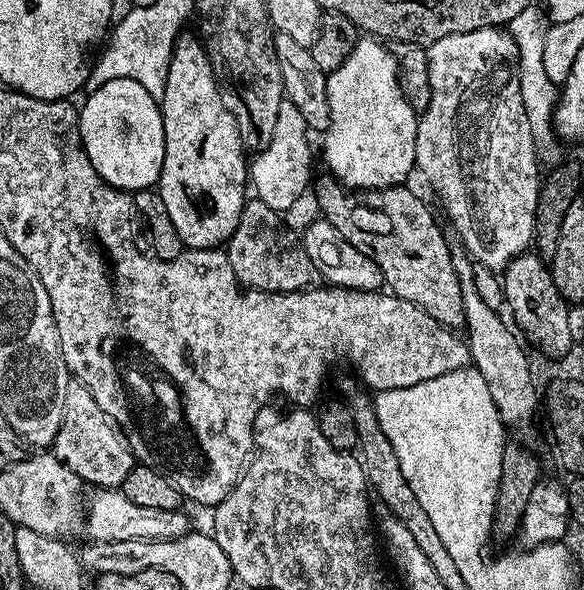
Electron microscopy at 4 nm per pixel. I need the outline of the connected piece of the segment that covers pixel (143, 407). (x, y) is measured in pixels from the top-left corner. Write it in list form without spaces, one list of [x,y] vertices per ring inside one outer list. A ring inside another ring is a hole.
[[[23,239],[23,243],[19,243],[19,247],[23,247],[23,251],[31,251],[31,259],[39,259],[39,263],[43,263],[43,259],[55,259],[56,257],[59,259],[59,263],[55,263],[55,267],[51,267],[51,263],[47,263],[47,267],[38,267],[35,272],[38,274],[43,271],[43,278],[40,281],[49,293],[49,301],[59,334],[61,353],[65,357],[67,370],[78,382],[79,379],[83,382],[80,384],[93,397],[93,401],[97,401],[97,405],[101,405],[103,412],[110,419],[115,420],[120,432],[127,436],[131,444],[131,452],[142,466],[164,475],[178,489],[184,500],[193,499],[197,504],[208,507],[208,509],[217,507],[238,483],[245,466],[254,454],[255,418],[263,407],[272,402],[271,395],[284,395],[285,398],[292,399],[295,402],[292,404],[296,408],[310,408],[312,406],[310,403],[318,397],[319,390],[323,387],[323,378],[326,377],[327,370],[335,362],[348,363],[346,366],[362,380],[364,387],[375,393],[412,387],[421,381],[429,381],[433,377],[453,373],[471,363],[471,351],[467,347],[466,338],[459,336],[458,339],[455,336],[458,334],[452,328],[441,325],[436,319],[429,317],[429,313],[425,313],[425,309],[413,305],[413,301],[399,299],[395,295],[384,293],[382,290],[350,291],[348,287],[332,287],[330,285],[318,287],[315,285],[302,291],[253,291],[244,289],[237,281],[235,268],[224,265],[227,261],[227,252],[223,249],[184,249],[176,259],[166,260],[157,259],[146,252],[142,257],[133,257],[133,253],[129,251],[127,257],[123,256],[123,259],[115,264],[121,285],[118,283],[115,289],[119,301],[117,308],[95,307],[95,299],[91,299],[91,295],[87,295],[87,287],[83,287],[83,267],[87,267],[87,263],[83,263],[83,255],[79,255],[79,251],[71,251],[71,247],[67,247],[67,251],[59,251],[59,247],[47,247],[47,243],[51,243],[51,239],[39,239],[39,247],[35,247],[35,243],[31,243],[31,247],[27,247],[27,243],[31,243],[31,239]],[[79,287],[83,287],[83,295],[71,295],[71,291],[79,291]],[[123,335],[128,335],[140,347],[135,355],[121,355],[115,351],[115,346],[122,341]]]

